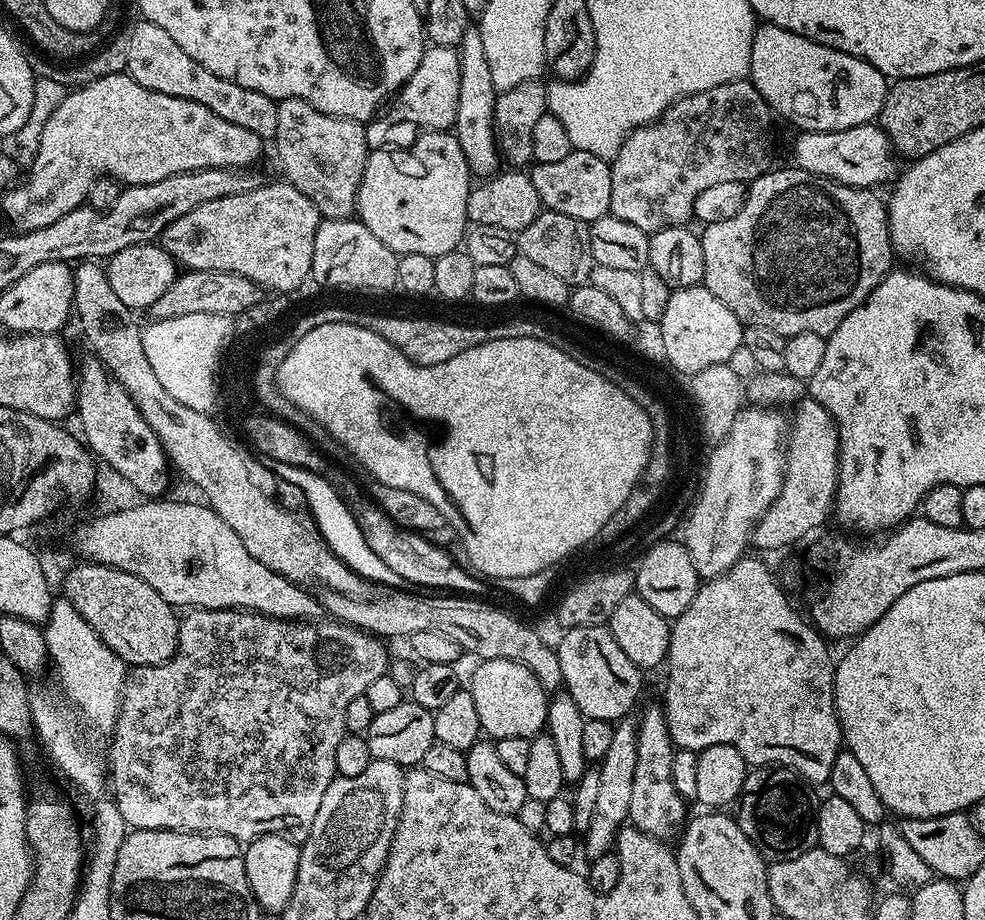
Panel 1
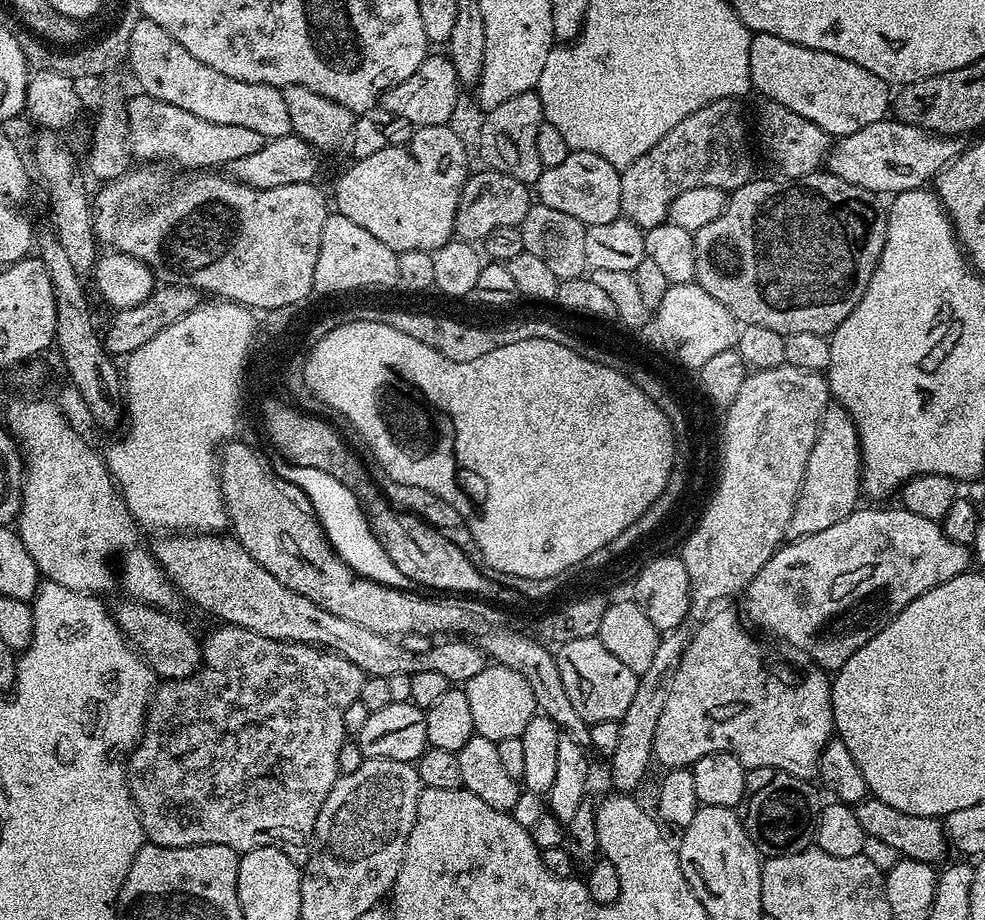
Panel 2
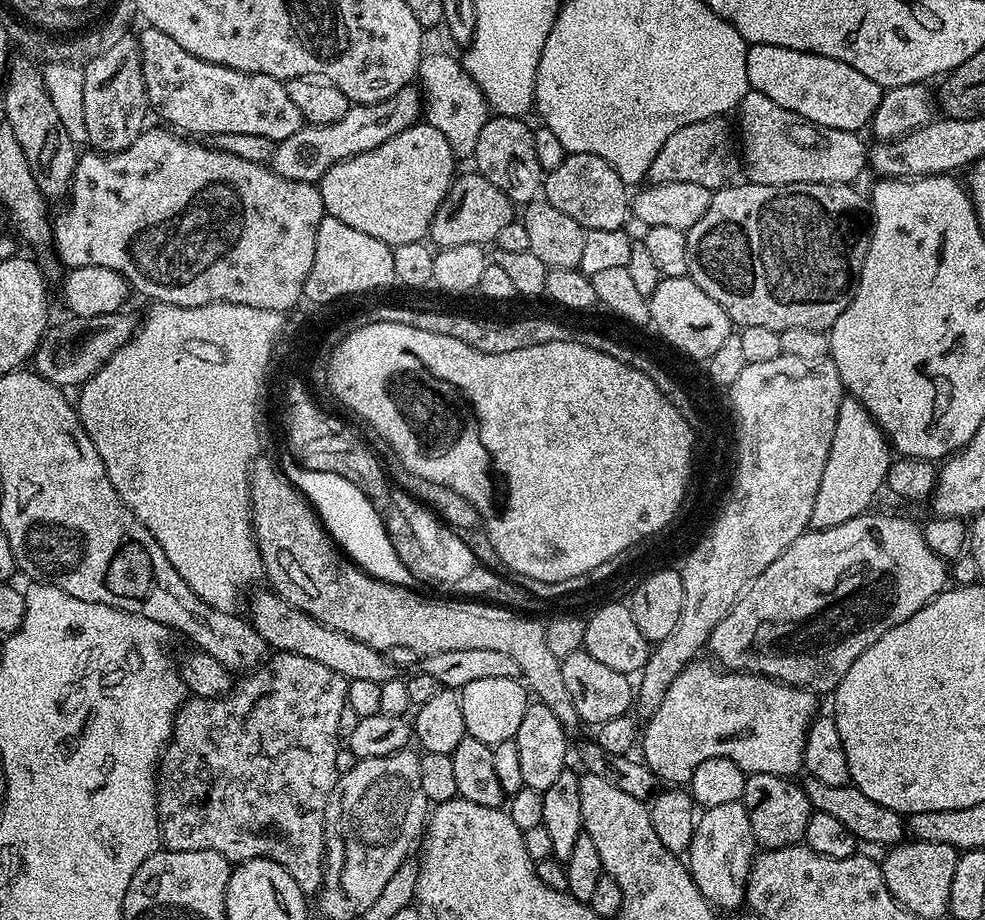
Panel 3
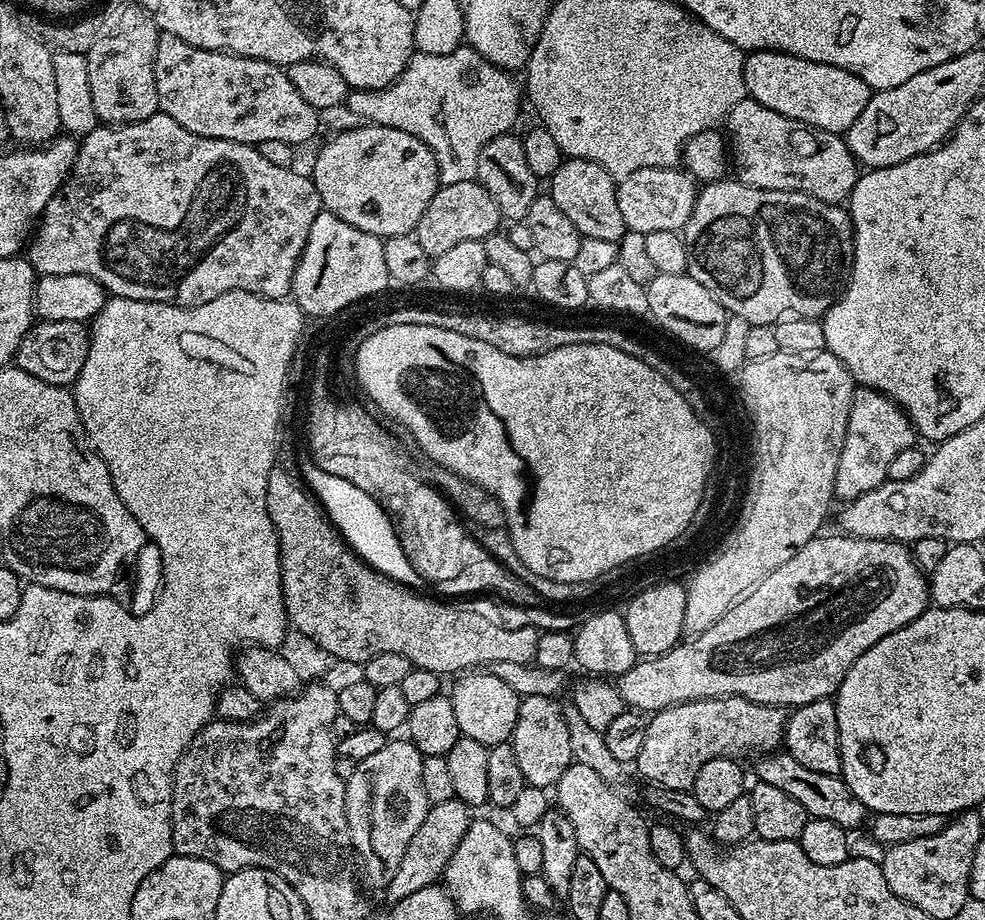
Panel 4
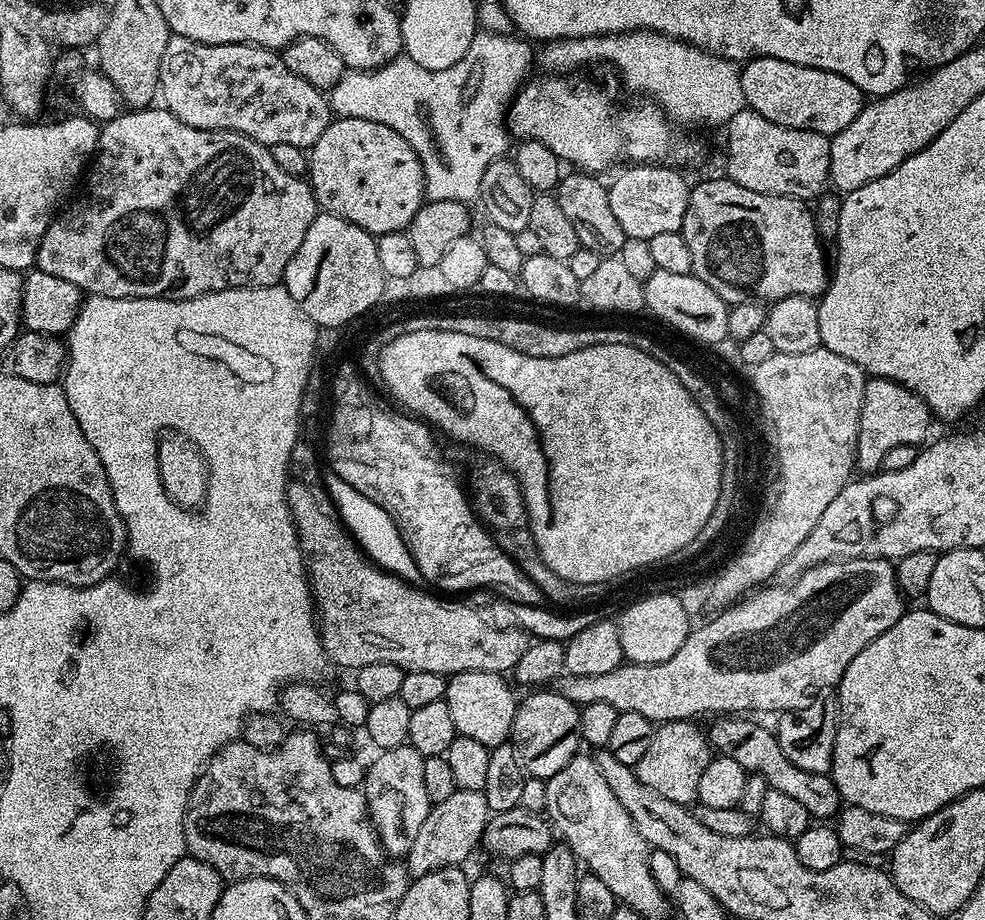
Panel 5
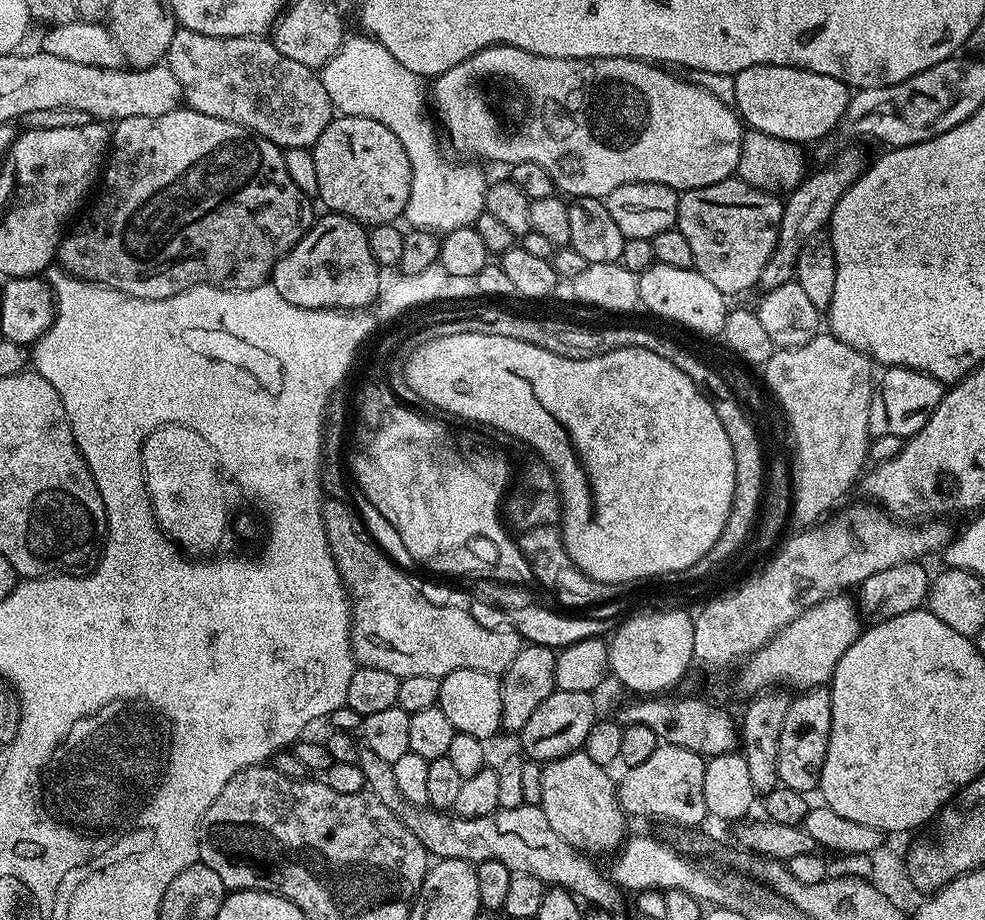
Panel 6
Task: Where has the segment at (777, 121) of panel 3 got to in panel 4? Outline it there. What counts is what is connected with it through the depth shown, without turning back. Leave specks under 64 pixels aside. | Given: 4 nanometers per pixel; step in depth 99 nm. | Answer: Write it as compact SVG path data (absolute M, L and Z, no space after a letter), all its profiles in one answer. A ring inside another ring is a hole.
M749 96L734 105L726 117L727 124L726 134L732 164L734 172L736 168L735 175L741 184L750 185L754 189L808 193L827 204L841 205L851 196L860 175L860 164L839 133L818 130L816 127L802 124L800 120L786 118L785 115L762 106Z

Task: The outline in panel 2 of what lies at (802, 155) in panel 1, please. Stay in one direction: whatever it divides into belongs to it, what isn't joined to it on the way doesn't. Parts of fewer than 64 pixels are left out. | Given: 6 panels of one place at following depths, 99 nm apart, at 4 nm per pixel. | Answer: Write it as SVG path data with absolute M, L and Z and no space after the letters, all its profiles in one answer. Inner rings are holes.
M885 118L870 126L862 126L862 130L854 130L854 134L839 137L828 149L826 168L838 178L854 186L862 186L862 190L870 190L877 194L909 192L931 185L950 161L962 155L965 147L965 141L959 136L938 136L927 132L925 128L903 124L895 118Z

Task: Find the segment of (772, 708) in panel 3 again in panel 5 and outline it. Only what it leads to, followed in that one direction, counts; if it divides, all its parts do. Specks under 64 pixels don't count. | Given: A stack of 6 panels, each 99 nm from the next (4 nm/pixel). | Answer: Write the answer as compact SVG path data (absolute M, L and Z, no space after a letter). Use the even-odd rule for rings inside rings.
M665 720L653 731L650 738L650 746L646 749L646 754L642 754L642 758L636 765L636 777L642 782L646 782L646 786L650 786L653 790L658 790L658 794L662 794L662 798L670 798L670 802L678 802L685 806L691 805L696 800L698 794L698 781L702 779L702 770L706 770L706 766L712 760L714 749L708 743L708 737L703 727L699 728L699 723L692 720Z

